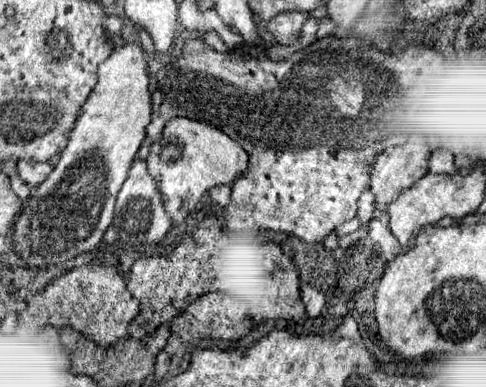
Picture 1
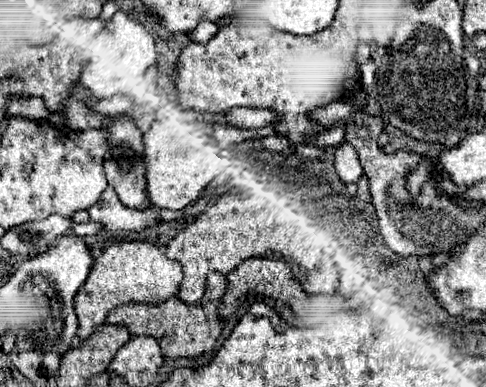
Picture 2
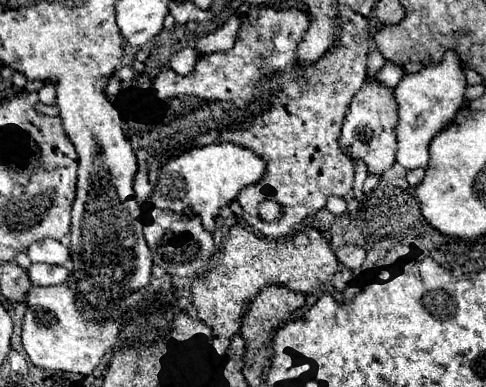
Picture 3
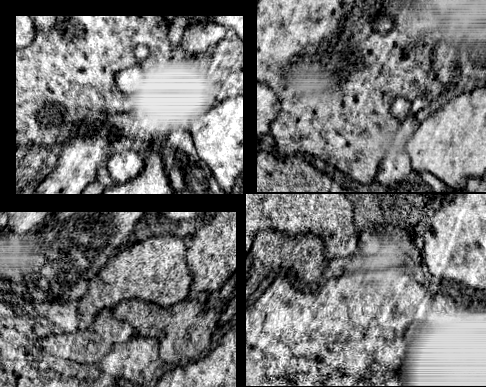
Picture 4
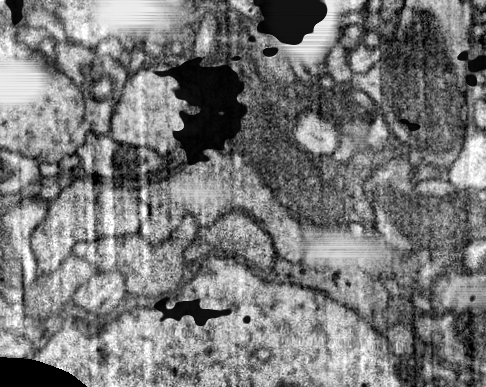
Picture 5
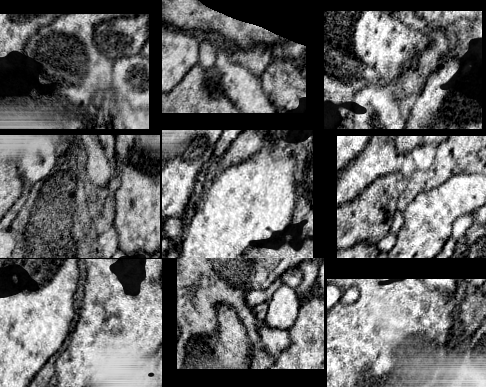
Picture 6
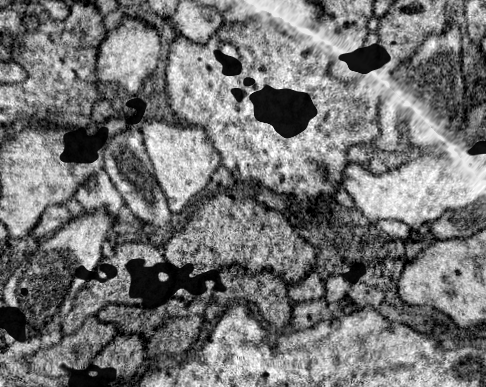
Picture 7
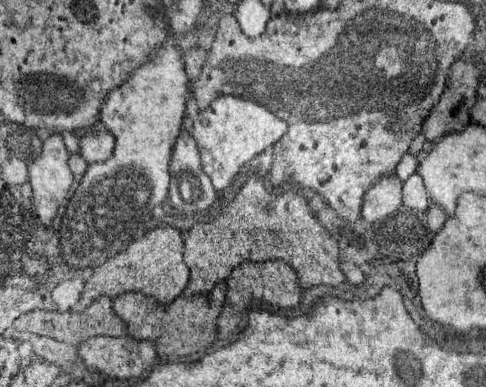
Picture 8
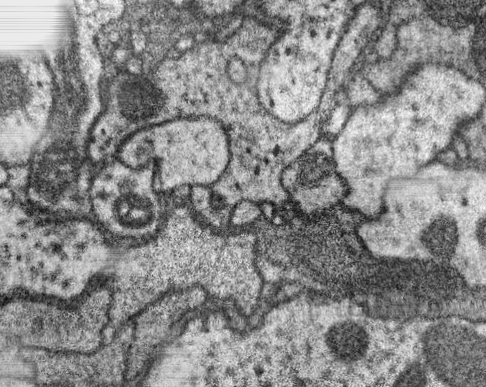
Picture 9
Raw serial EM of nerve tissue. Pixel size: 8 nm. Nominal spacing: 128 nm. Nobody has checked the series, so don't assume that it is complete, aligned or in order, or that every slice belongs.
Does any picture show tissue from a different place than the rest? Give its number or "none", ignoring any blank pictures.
6

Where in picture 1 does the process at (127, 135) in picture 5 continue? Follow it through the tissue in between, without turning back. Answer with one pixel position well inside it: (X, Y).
(193, 155)

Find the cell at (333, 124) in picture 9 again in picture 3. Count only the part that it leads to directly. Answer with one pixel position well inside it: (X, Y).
(390, 75)

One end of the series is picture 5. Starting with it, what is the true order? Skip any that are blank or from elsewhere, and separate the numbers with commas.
5, 2, 7, 4, 8, 1, 3, 9

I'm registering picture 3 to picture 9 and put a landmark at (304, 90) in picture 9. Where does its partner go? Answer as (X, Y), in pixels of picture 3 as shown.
(328, 74)

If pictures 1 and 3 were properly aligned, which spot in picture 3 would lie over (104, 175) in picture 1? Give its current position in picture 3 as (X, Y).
(122, 230)

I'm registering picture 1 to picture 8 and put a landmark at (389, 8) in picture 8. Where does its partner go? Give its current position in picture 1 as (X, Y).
(348, 47)

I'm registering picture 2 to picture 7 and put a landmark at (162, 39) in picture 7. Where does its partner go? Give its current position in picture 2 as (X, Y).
(158, 44)

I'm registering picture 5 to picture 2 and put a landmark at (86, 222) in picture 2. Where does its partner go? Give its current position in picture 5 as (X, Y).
(59, 161)

